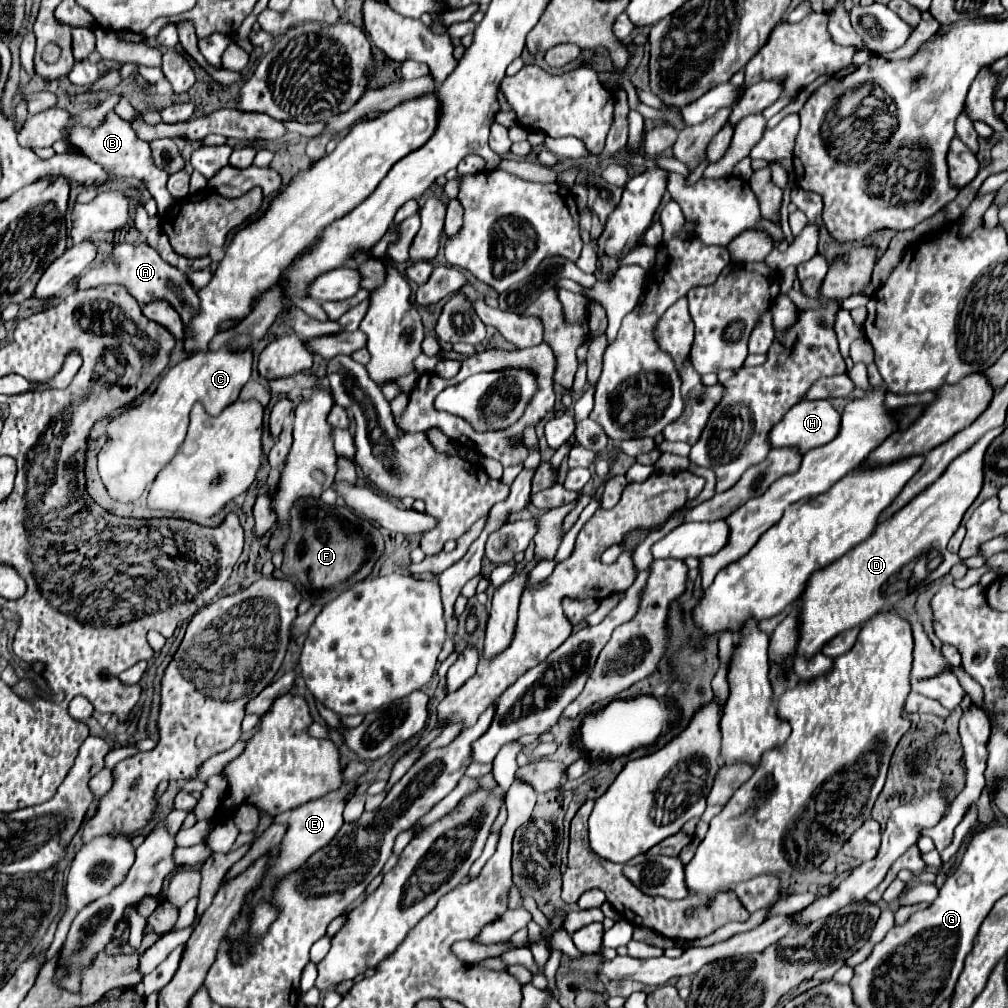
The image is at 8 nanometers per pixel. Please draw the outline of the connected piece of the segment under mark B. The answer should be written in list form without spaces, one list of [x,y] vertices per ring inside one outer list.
[[[113,110],[105,116],[105,120],[97,126],[97,128],[91,128],[91,126],[83,126],[83,124],[77,124],[73,130],[71,130],[71,138],[69,138],[73,144],[81,146],[91,158],[93,162],[99,162],[103,164],[105,168],[111,168],[115,172],[115,176],[119,178],[137,178],[137,180],[143,180],[145,188],[153,194],[153,198],[157,200],[157,208],[159,208],[159,214],[163,216],[173,204],[175,204],[175,198],[169,194],[169,190],[165,188],[167,184],[167,178],[169,174],[155,166],[153,162],[153,156],[151,156],[151,148],[147,142],[135,138],[135,132],[131,128],[131,124],[127,120],[123,120],[121,116],[117,116]]]

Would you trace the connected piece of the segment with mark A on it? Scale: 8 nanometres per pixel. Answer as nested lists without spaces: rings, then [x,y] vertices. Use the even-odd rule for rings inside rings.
[[[117,244],[111,256],[95,262],[95,266],[89,268],[79,278],[79,288],[91,288],[91,286],[101,286],[101,284],[125,286],[139,300],[139,304],[147,304],[151,300],[163,298],[179,312],[185,324],[199,312],[197,290],[189,284],[183,272],[167,264],[149,244]]]

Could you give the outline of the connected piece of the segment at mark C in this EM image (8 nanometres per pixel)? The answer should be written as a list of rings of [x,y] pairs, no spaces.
[[[251,350],[197,352],[169,368],[159,380],[155,392],[143,394],[139,404],[119,408],[119,412],[107,422],[109,438],[99,452],[99,476],[109,496],[123,504],[135,502],[183,444],[193,404],[201,402],[209,414],[219,414],[225,406],[233,404],[251,378],[251,362]]]

